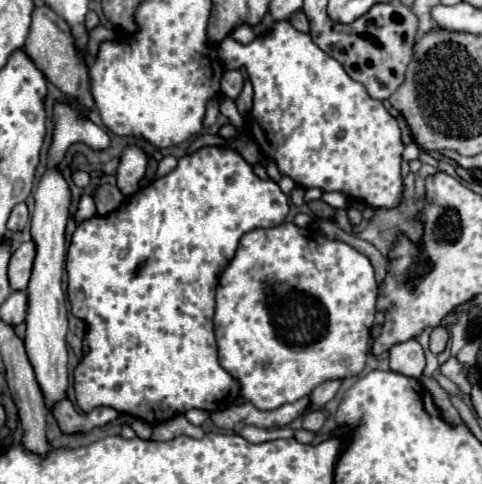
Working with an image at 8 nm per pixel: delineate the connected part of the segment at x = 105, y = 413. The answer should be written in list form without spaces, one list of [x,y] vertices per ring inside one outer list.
[[[70,400],[58,402],[52,414],[64,434],[88,434],[102,422],[112,422],[118,418],[118,412],[112,408],[94,408],[88,414],[78,414]]]

